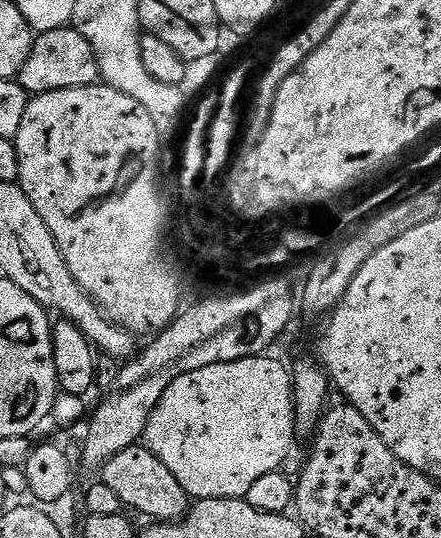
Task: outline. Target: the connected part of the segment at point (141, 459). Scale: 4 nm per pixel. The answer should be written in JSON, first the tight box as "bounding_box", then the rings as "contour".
{"bounding_box":[101,444,191,521],"contour":[[[141,444],[130,446],[124,452],[111,457],[101,468],[101,480],[117,493],[124,507],[134,508],[154,521],[178,521],[191,506],[191,499],[173,472],[157,456],[153,456],[150,449]]]}

